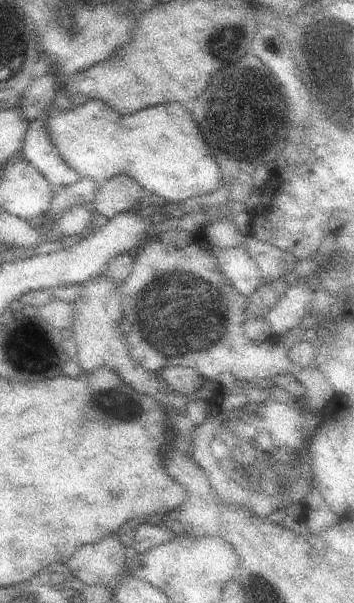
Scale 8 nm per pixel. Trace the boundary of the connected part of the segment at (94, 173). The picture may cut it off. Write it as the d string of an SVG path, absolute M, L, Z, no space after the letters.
M87 100L83 105L74 105L68 112L61 112L59 107L57 110L48 110L46 130L50 131L50 138L64 161L77 170L78 174L98 182L125 174L138 181L149 195L159 195L173 204L193 196L212 194L222 184L223 175L219 163L217 159L213 159L211 147L205 143L205 137L199 131L193 113L179 103L167 103L126 116L101 100Z

